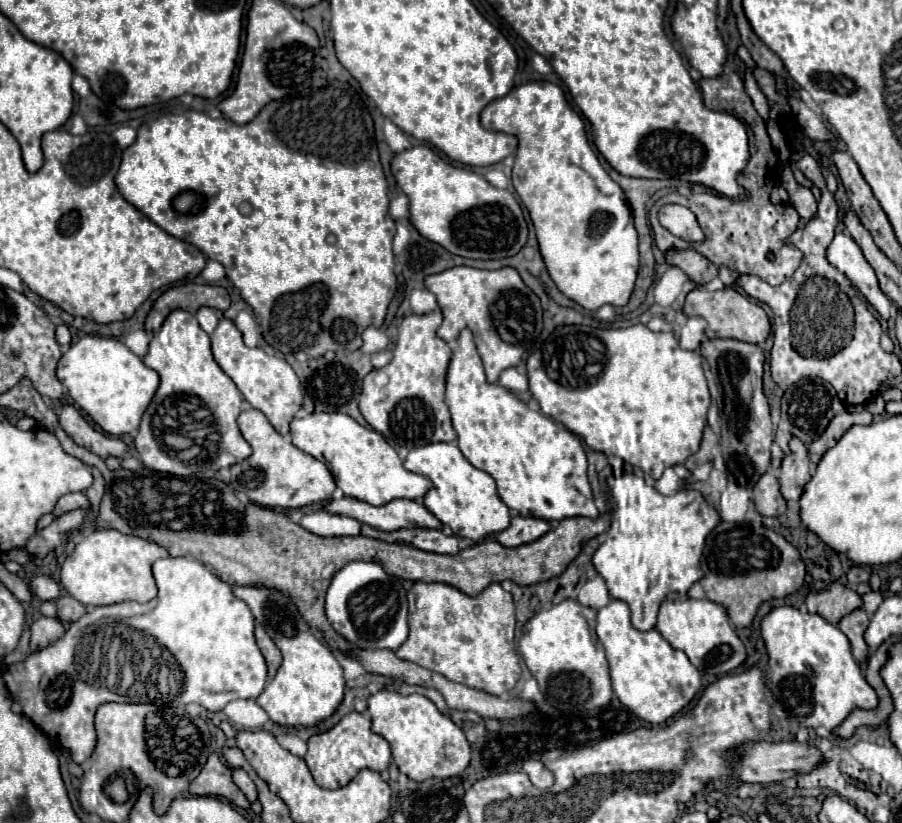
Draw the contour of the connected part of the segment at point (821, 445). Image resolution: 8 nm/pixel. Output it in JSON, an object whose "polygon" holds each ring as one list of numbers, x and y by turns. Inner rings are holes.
{"polygon":[[866,409,860,411,860,413,850,413,850,411,838,413,838,415,830,421,828,429,826,429,816,441,812,441,812,445,808,445,810,461,818,463,820,457,822,457,822,455,824,455,824,453,842,437,842,433,844,433,848,427,856,425,856,423,860,423,860,425,872,423,872,413,868,413]]}

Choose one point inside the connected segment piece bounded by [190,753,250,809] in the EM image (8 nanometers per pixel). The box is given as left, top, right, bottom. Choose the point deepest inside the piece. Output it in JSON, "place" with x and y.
{"place":[215,779]}

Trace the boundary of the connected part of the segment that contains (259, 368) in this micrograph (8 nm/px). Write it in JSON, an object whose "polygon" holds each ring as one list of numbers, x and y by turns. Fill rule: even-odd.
{"polygon":[[222,319,218,329,210,335,210,339,216,363,236,383,244,399,254,409,262,411,280,435,288,435,290,433,288,425,302,405,302,393,300,393,300,381,292,371,292,367,286,363,284,355,273,348,272,353,267,353,264,349,246,347,242,341,242,333,234,327,230,319]]}

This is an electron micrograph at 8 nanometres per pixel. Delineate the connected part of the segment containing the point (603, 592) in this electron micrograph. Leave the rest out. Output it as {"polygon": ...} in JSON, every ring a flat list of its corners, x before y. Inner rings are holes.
{"polygon":[[600,575,594,577,592,581,584,583,584,587,578,593,578,603,586,605,586,607,592,607,592,609,602,609,604,605,610,603,606,583,604,583,604,579]]}

